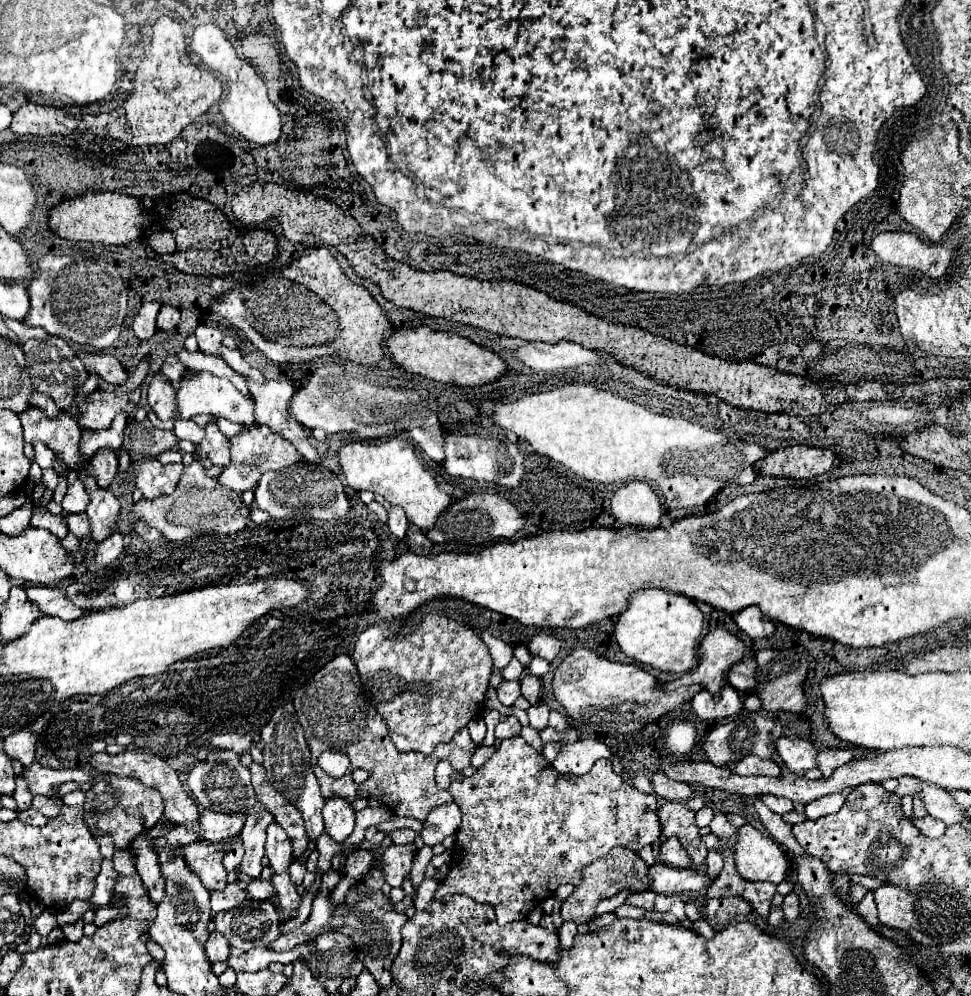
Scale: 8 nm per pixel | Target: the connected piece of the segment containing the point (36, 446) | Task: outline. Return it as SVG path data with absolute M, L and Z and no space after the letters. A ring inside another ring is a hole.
M33 442L33 450L35 450L35 462L47 470L47 468L53 468L53 458L55 454L43 444L43 442Z

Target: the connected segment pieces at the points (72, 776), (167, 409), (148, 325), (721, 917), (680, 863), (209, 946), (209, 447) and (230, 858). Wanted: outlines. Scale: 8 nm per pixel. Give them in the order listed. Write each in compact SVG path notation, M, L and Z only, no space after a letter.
M39 762L29 766L29 768L23 768L19 776L25 778L31 794L43 794L43 796L49 796L49 792L53 788L57 788L69 780L75 780L81 784L93 780L93 776L83 772L83 770L53 770L53 768L41 766Z
M153 374L149 388L147 388L147 400L157 414L159 420L169 420L177 416L177 404L175 404L175 390L171 382L163 374Z
M145 302L139 310L139 314L135 316L133 320L133 332L139 340L147 340L155 334L157 326L155 326L155 320L157 320L157 312L159 312L161 304L159 302Z
M727 896L727 898L711 898L705 904L705 916L713 924L731 924L731 922L741 922L745 916L751 912L749 904L741 900L741 896Z
M675 836L667 838L661 844L659 862L663 866L671 866L671 868L687 868L687 866L691 866L691 860L689 860L687 852L681 848L681 844L679 844L679 840Z
M211 932L209 940L205 944L205 954L211 964L225 962L229 956L229 942L225 940L225 936L221 936L219 932Z
M209 424L205 428L205 438L201 440L201 448L207 452L207 458L225 468L229 464L229 438L225 434L221 434L221 430L217 428L217 424Z
M235 842L233 848L225 854L223 866L225 866L227 872L231 872L231 870L235 870L241 864L241 860L243 860L243 844L241 842Z

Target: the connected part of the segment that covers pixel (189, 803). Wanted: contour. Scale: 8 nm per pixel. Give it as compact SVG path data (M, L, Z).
M123 752L123 754L91 754L91 766L103 774L117 774L117 776L133 776L133 778L139 778L143 784L147 786L153 786L161 792L163 796L163 802L165 802L165 812L163 812L163 818L165 820L171 820L173 824L187 824L187 826L197 826L197 804L195 800L187 794L185 786L179 782L179 776L177 772L165 762L161 760L159 756L155 754L149 754L149 752Z

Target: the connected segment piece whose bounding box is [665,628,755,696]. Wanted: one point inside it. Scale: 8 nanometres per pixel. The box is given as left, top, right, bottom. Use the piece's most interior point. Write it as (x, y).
(719, 648)

